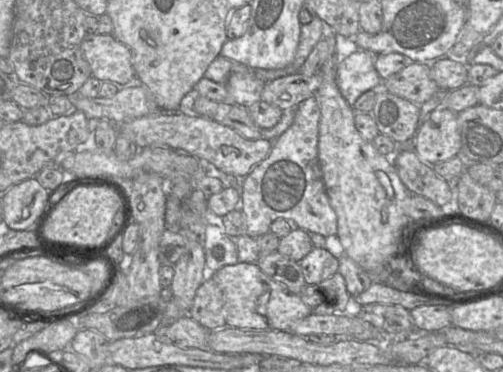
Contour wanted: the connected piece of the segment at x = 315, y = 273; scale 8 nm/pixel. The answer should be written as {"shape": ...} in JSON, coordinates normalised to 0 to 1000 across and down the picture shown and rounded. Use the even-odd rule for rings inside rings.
{"shape":[[[622,664],[594,710],[608,766],[632,763],[672,731],[672,694],[646,667]]]}

